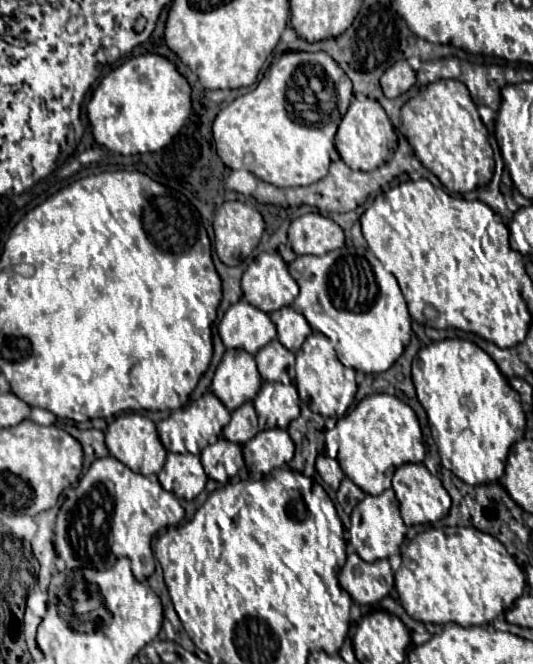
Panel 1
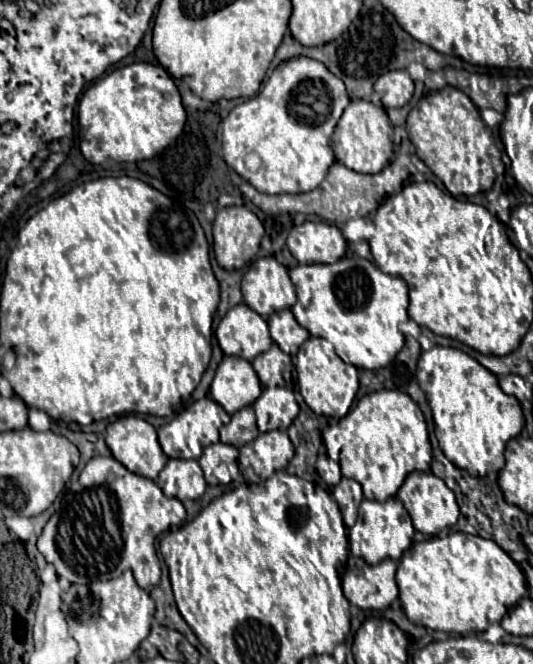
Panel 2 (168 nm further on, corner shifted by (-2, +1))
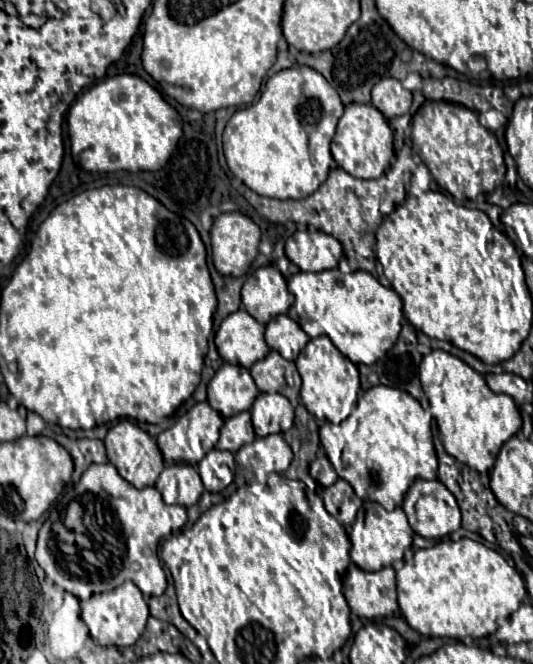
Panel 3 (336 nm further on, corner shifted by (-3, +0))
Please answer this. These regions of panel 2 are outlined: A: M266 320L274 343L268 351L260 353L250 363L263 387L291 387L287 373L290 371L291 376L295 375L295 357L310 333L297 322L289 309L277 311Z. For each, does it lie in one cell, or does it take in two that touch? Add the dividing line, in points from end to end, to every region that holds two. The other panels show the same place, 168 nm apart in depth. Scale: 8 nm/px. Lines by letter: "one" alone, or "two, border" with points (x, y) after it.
A: two, border (274, 342), (284, 351), (294, 358)

